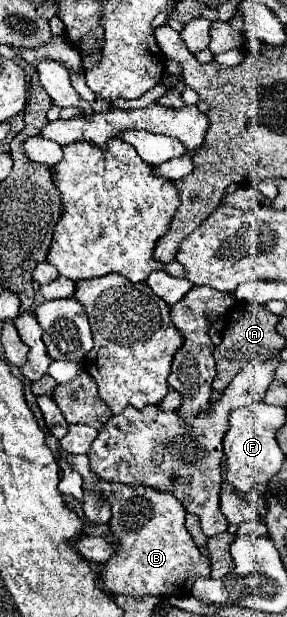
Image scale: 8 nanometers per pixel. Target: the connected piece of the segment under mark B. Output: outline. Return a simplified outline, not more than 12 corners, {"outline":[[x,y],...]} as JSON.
{"outline":[[88,455],[60,457],[110,503],[118,553],[104,589],[190,595],[210,561],[182,503],[146,485],[102,481]]}

